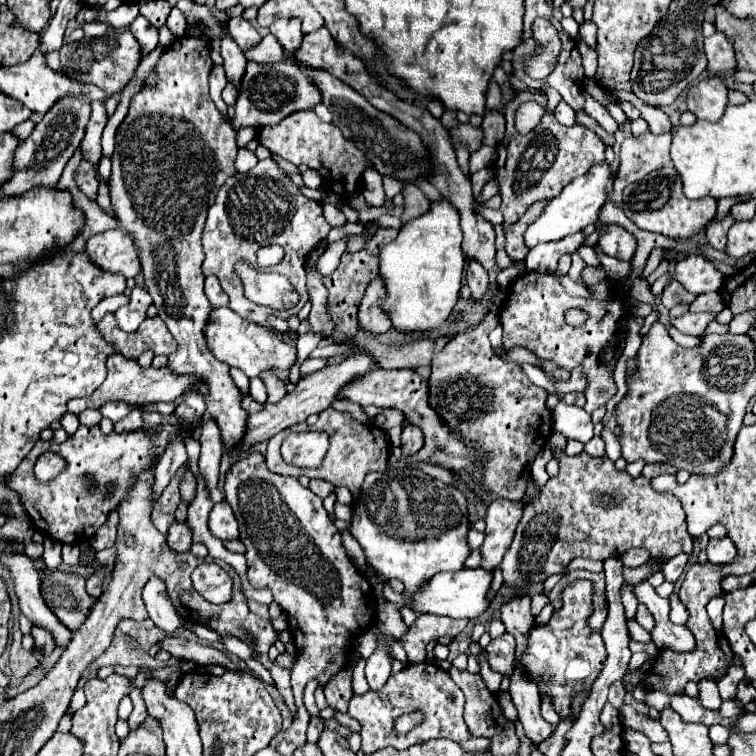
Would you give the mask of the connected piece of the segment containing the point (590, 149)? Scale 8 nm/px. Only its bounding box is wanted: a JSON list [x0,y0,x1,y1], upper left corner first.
[487,81,605,227]

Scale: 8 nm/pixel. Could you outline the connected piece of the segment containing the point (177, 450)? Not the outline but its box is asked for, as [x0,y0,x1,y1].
[155,437,187,493]

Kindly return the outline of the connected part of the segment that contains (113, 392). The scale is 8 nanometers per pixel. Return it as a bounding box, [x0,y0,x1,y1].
[67,353,201,415]

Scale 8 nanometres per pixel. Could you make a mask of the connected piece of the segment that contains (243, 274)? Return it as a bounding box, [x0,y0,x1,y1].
[233,261,299,311]

